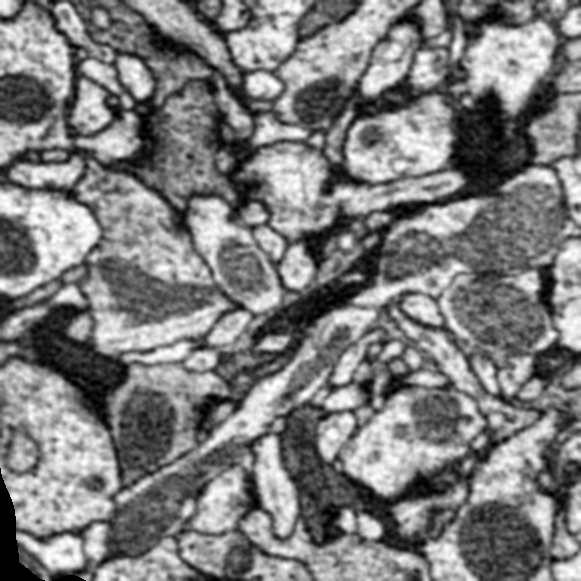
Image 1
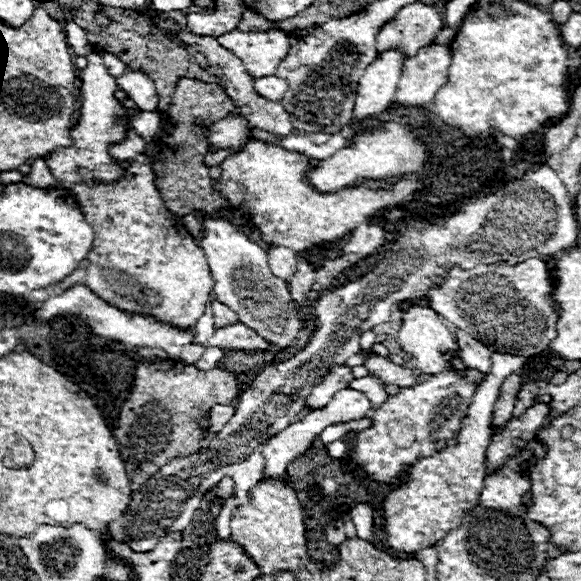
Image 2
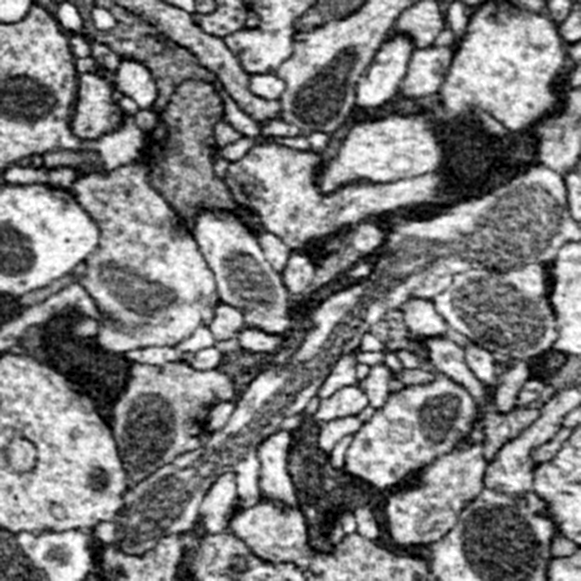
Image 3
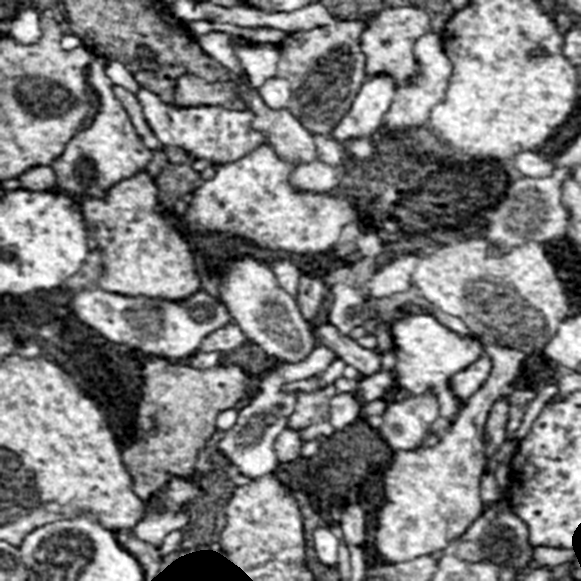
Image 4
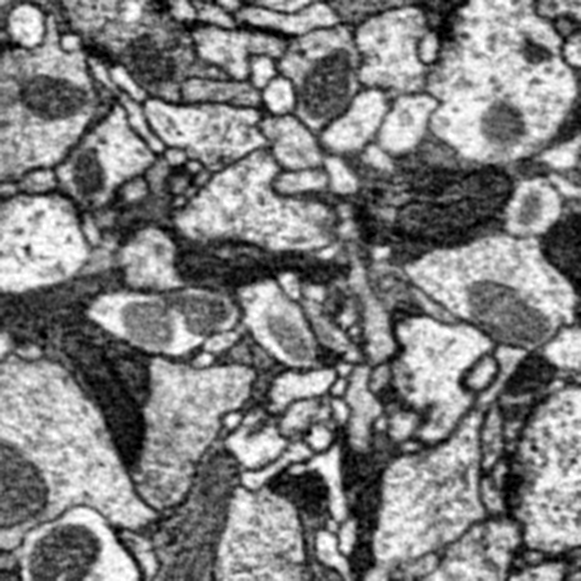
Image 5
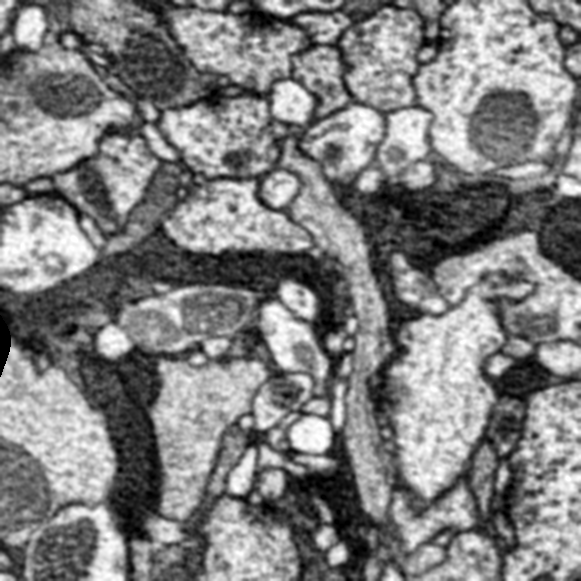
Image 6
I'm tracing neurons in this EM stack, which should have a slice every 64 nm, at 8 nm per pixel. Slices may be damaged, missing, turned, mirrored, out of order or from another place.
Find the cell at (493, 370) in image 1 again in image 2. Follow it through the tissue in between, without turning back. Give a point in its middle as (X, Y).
(475, 356)

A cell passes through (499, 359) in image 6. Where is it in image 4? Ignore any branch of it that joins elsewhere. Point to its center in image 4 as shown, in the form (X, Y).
(466, 383)

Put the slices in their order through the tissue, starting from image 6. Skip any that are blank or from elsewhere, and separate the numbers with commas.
6, 5, 4, 2, 3, 1

